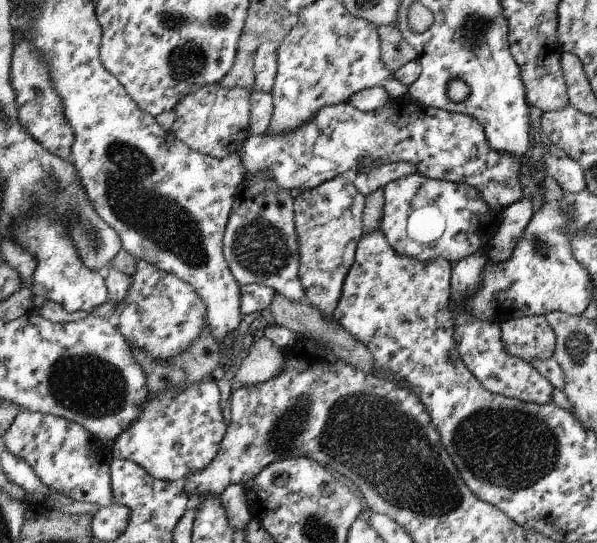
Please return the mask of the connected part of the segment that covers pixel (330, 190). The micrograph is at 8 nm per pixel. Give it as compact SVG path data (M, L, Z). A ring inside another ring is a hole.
M348 171L336 176L319 187L301 191L293 200L294 228L298 236L299 277L303 283L305 300L314 308L318 308L326 320L335 320L335 308L341 302L343 284L346 274L354 264L356 244L362 236L362 212L364 212L364 196L356 188L357 173Z

